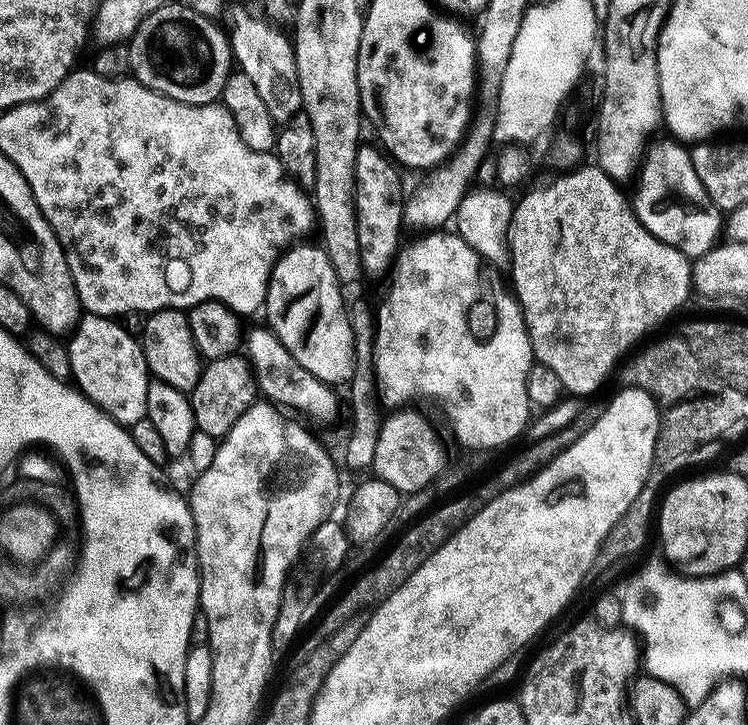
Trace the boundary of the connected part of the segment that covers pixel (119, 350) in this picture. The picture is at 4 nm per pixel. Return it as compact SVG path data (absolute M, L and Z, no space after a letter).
M84 318L76 325L72 341L67 341L69 366L74 377L75 387L79 388L89 400L103 410L110 418L119 424L131 426L146 417L146 390L150 373L148 364L142 359L139 343L134 342L120 328L116 328L117 321L112 318Z

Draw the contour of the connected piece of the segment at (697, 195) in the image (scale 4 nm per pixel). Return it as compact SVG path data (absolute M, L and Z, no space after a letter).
M657 139L647 149L638 172L640 186L634 198L634 211L642 227L654 238L674 246L683 256L695 258L716 247L721 239L722 209L706 194L698 174L694 174L691 151L683 143L667 139Z

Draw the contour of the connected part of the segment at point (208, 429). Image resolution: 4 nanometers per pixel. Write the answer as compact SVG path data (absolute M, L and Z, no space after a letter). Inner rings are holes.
M240 354L207 361L200 369L198 386L194 386L190 399L197 429L217 438L224 437L250 405L257 403L256 375L251 364Z

